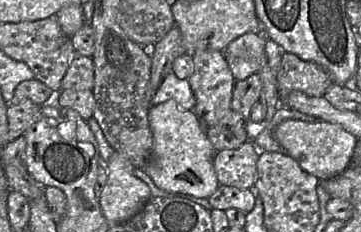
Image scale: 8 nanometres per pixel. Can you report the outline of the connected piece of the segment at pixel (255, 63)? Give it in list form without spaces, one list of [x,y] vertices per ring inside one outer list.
[[[248,32],[228,44],[224,56],[236,81],[264,68],[268,62],[269,41],[258,32]]]

